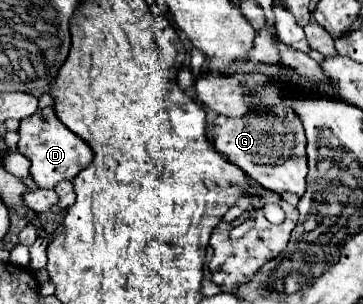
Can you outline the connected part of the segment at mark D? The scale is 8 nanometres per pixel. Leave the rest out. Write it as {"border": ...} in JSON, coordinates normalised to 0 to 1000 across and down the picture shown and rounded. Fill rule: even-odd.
{"border":[[[129,349],[58,395],[47,500],[85,526],[85,586],[113,618],[146,618],[168,592],[201,592],[229,553],[251,539],[251,487],[152,382],[146,349]]]}

